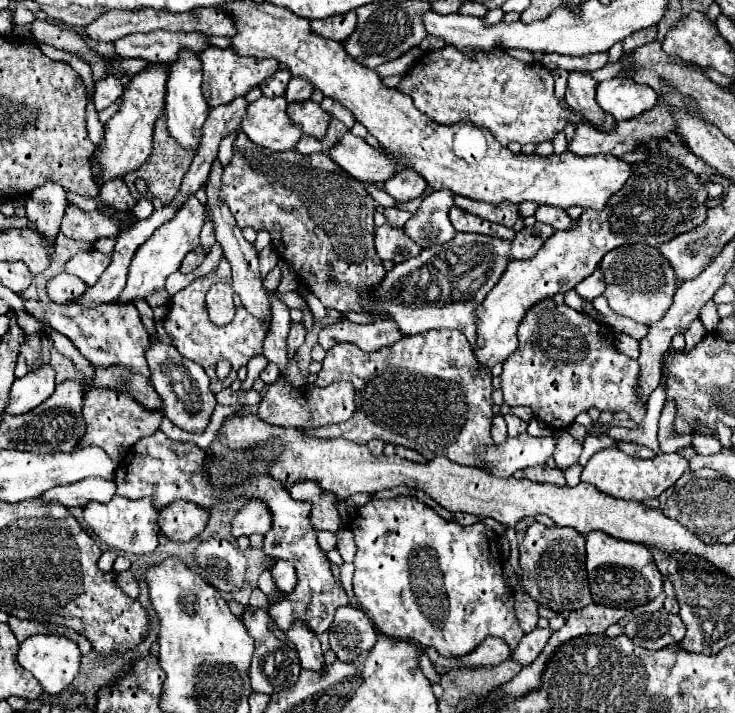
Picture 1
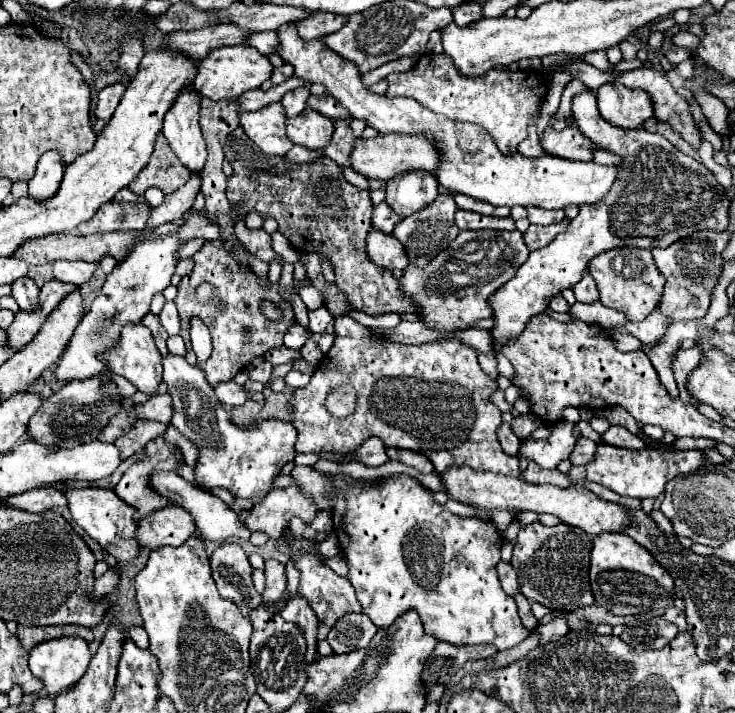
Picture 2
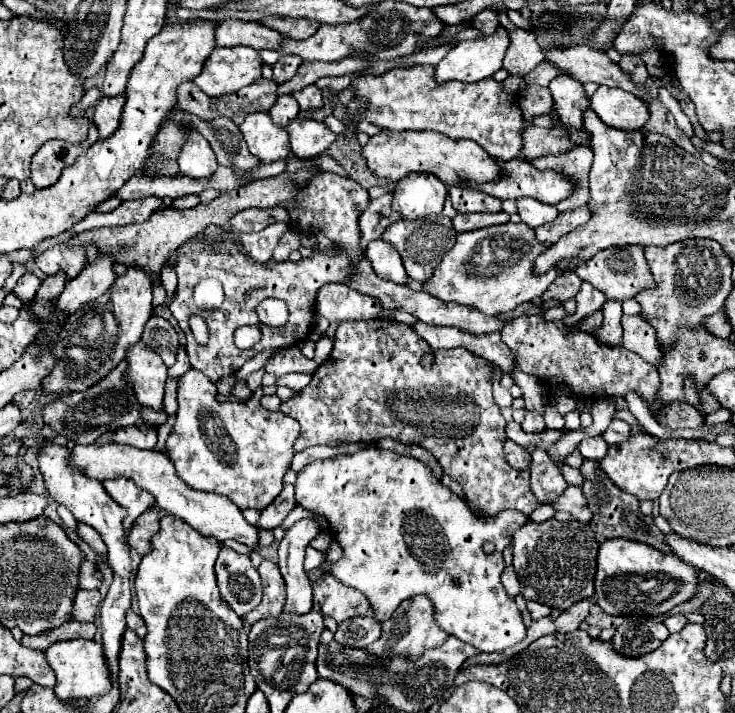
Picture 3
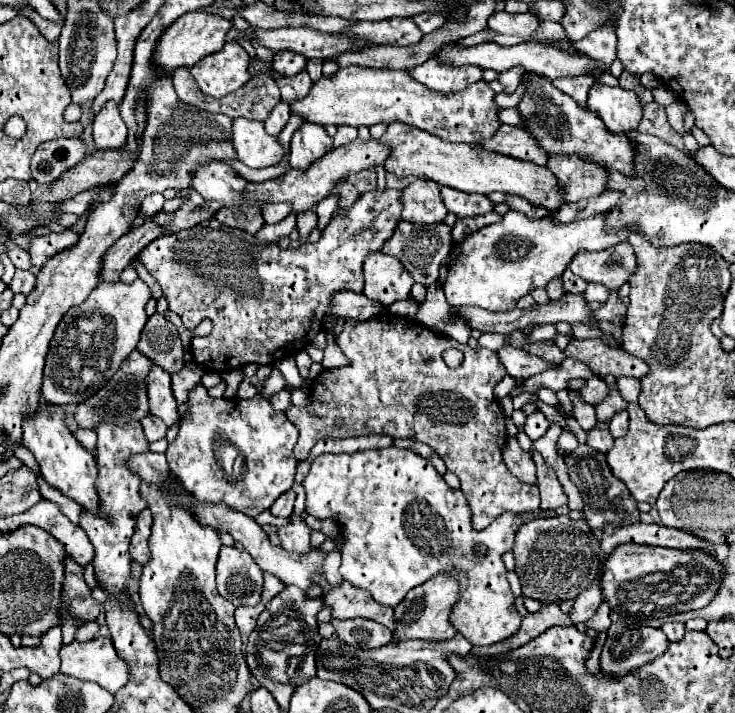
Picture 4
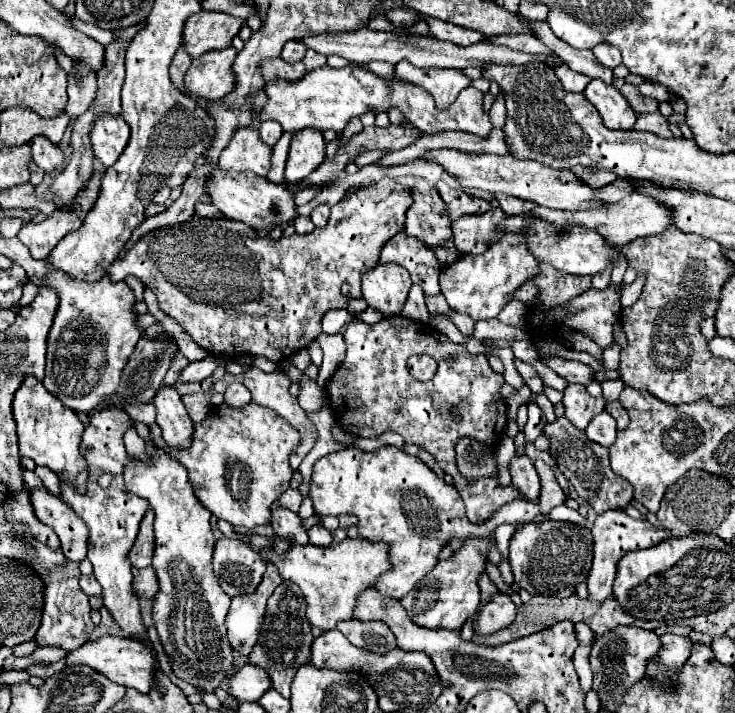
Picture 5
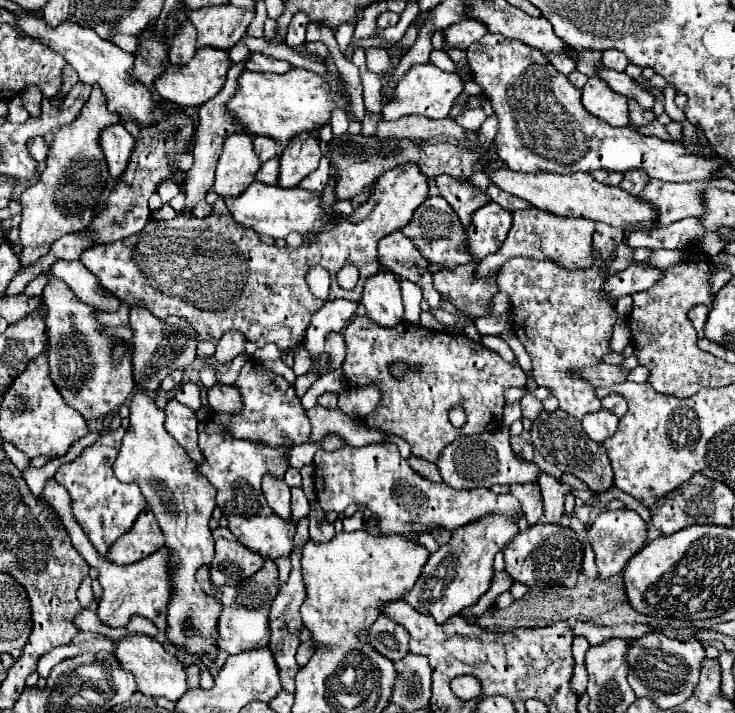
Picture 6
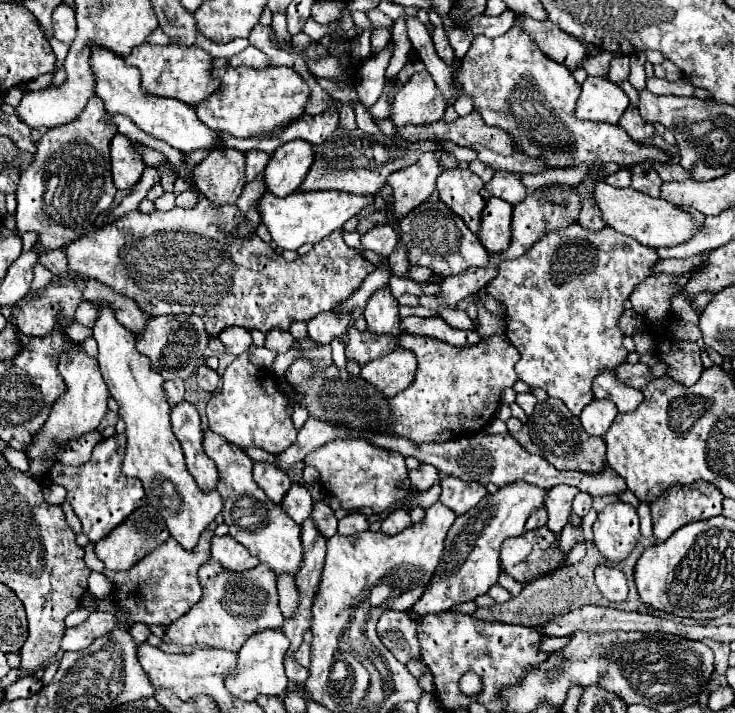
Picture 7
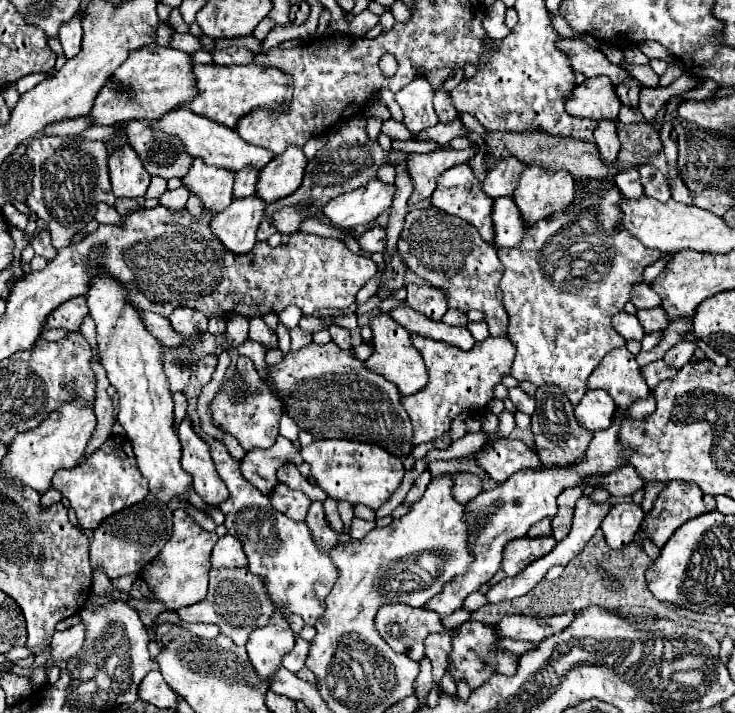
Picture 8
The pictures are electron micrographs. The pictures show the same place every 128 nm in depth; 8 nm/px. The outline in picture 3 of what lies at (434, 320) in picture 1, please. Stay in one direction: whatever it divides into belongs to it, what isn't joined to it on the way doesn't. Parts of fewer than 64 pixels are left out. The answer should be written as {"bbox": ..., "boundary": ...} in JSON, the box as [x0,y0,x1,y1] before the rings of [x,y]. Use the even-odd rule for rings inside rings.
{"bbox":[424,222,576,408],"boundary":[[[506,222],[500,226],[488,226],[472,232],[458,234],[454,250],[450,250],[440,266],[434,270],[432,278],[424,284],[424,290],[444,302],[458,302],[478,308],[484,314],[504,314],[512,312],[516,306],[542,296],[548,286],[560,276],[568,264],[576,260],[562,260],[552,272],[538,276],[534,272],[534,260],[540,252],[546,252],[550,244],[536,242],[534,230],[524,222]],[[497,367],[492,377],[492,389],[494,401],[500,408],[509,407],[512,405],[513,398],[509,390],[500,386],[501,370]]]}

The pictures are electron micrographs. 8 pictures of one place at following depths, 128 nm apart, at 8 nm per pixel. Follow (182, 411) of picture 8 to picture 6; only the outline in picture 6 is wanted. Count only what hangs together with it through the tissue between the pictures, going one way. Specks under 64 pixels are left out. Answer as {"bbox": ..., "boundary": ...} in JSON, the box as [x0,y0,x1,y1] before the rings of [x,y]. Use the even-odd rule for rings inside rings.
{"bbox":[160,372,182,392],"boundary":[[[172,372],[168,378],[164,378],[164,380],[162,380],[160,390],[164,390],[164,392],[176,390],[176,388],[180,388],[180,382],[182,382],[182,372]]]}

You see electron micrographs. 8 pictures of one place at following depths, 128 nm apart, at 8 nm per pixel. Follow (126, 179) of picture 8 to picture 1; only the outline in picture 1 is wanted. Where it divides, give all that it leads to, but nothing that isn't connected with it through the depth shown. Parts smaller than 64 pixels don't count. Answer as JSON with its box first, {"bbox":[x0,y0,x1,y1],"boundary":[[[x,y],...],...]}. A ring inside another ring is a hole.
{"bbox":[94,76,124,110],"boundary":[[[106,76],[104,80],[96,82],[96,98],[94,98],[94,104],[96,104],[96,110],[104,110],[108,108],[110,104],[114,104],[124,92],[124,82],[120,82],[120,78],[116,76]]]}

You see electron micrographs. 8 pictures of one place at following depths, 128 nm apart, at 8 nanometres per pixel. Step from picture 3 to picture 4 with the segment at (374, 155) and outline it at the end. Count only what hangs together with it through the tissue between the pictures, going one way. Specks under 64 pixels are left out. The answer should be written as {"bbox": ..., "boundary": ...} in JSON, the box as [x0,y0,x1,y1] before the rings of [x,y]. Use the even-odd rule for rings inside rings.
{"bbox":[380,124,564,212],"boundary":[[[390,124],[380,140],[392,146],[392,154],[384,162],[384,168],[400,178],[426,176],[442,186],[450,186],[470,194],[472,192],[516,194],[516,196],[524,196],[526,200],[532,200],[532,204],[550,208],[550,212],[556,212],[564,204],[564,192],[560,192],[556,178],[546,166],[528,164],[526,160],[516,160],[512,156],[488,152],[478,144],[452,144],[442,138],[428,136],[424,130],[412,128],[408,124]]]}

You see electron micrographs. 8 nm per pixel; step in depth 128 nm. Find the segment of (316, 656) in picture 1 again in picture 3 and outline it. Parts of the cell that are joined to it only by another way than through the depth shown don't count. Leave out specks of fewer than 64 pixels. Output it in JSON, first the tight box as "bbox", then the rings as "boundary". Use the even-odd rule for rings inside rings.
{"bbox":[278,518,318,614],"boundary":[[[306,518],[294,524],[278,546],[278,568],[286,582],[284,612],[306,614],[312,608],[312,584],[304,570],[304,550],[318,534],[318,524]]]}

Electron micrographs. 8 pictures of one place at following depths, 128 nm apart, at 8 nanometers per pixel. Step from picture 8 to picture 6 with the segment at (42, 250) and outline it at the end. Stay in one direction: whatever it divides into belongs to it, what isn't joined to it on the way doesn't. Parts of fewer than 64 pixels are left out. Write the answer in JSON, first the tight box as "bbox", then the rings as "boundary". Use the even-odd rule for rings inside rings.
{"bbox":[50,260,122,312],"boundary":[[[58,260],[56,264],[52,264],[50,274],[64,280],[72,288],[72,292],[80,296],[80,300],[92,304],[96,310],[118,312],[118,308],[122,306],[122,302],[114,294],[108,294],[108,290],[100,286],[96,276],[92,276],[92,272],[84,268],[84,264],[78,260],[76,262]]]}

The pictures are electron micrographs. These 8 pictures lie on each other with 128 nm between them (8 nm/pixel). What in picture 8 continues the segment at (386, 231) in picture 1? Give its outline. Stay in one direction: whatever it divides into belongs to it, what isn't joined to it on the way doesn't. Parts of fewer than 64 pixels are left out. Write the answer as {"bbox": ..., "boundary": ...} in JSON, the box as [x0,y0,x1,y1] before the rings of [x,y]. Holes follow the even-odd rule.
{"bbox":[366,314,428,396],"boundary":[[[380,314],[372,320],[370,324],[372,332],[374,332],[374,354],[366,360],[366,366],[378,374],[382,374],[386,380],[392,380],[402,396],[410,396],[420,392],[420,388],[424,388],[424,384],[428,384],[428,370],[424,366],[424,360],[420,356],[420,352],[416,352],[416,348],[412,346],[410,340],[410,332],[400,326],[398,322],[394,322],[388,314]]]}

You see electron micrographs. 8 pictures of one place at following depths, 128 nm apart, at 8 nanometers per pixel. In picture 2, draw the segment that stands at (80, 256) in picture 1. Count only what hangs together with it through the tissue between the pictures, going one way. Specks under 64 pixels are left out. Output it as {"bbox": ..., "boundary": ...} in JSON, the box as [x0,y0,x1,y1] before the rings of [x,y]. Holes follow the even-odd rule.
{"bbox":[50,260,96,286],"boundary":[[[54,260],[50,264],[52,264],[52,274],[54,274],[56,280],[78,284],[78,286],[82,286],[84,282],[88,282],[90,276],[92,276],[92,272],[96,270],[94,262],[84,262],[84,260],[76,260],[76,262]]]}

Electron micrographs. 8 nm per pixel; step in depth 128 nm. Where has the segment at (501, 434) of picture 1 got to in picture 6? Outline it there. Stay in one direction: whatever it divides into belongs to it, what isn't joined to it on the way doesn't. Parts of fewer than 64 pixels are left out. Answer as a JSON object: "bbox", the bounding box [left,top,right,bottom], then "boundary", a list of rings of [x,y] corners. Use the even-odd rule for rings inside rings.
{"bbox":[510,484,542,526],"boundary":[[[538,484],[510,486],[510,494],[514,498],[518,498],[518,502],[522,506],[522,512],[524,512],[524,518],[528,520],[530,526],[542,520],[542,496],[540,496]]]}

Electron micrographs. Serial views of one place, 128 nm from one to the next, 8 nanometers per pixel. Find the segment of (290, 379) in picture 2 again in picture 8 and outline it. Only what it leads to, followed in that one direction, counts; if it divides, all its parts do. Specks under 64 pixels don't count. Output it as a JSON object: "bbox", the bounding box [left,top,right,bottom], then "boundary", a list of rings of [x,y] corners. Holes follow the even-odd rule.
{"bbox":[210,386,282,452],"boundary":[[[260,386],[260,388],[256,388],[254,394],[250,394],[244,402],[238,402],[238,404],[228,402],[226,392],[220,390],[216,394],[216,398],[212,400],[210,408],[212,408],[214,424],[218,428],[222,428],[224,432],[230,432],[246,452],[252,450],[252,448],[270,448],[276,442],[278,424],[280,424],[280,418],[282,418],[282,404],[276,396],[272,396],[270,388]]]}

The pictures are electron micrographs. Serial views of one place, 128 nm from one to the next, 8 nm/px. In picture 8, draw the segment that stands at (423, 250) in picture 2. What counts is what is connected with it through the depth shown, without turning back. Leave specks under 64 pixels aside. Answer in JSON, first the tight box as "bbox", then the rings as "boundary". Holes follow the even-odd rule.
{"bbox":[358,226,490,340],"boundary":[[[376,226],[376,228],[368,230],[368,232],[364,232],[358,238],[358,242],[360,242],[360,248],[364,252],[370,252],[370,254],[384,252],[384,248],[386,248],[386,230],[380,228],[380,226]],[[468,322],[466,328],[472,332],[474,340],[486,340],[486,338],[490,336],[490,332],[488,332],[488,324],[486,324],[486,322]]]}

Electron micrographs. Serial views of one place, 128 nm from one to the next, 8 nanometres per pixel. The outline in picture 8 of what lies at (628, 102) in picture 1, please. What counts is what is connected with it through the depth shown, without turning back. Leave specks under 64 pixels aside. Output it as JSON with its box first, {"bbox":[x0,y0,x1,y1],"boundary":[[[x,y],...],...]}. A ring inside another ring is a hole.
{"bbox":[564,76,620,120],"boundary":[[[596,76],[572,88],[572,96],[568,96],[564,106],[568,108],[568,114],[576,118],[616,120],[620,110],[620,100],[616,96],[612,82],[606,76]]]}

